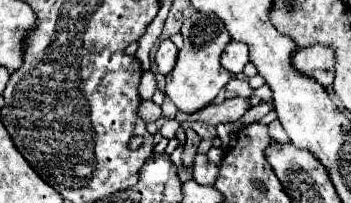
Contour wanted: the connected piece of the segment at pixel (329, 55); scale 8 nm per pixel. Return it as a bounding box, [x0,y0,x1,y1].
[291,47,335,89]

